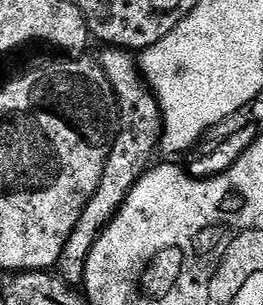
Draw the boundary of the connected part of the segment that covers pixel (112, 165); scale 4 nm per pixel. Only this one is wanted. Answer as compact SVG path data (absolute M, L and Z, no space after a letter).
M108 46L103 50L105 52L98 56L99 66L108 74L117 105L128 104L128 109L123 109L112 149L106 158L102 178L98 182L98 190L94 190L90 202L86 202L66 246L62 246L62 254L56 263L55 275L69 286L83 285L84 263L88 261L94 242L104 232L104 227L116 216L116 211L124 205L133 186L148 171L153 163L152 155L157 155L163 134L162 110L155 94L144 80L137 57L127 48Z

